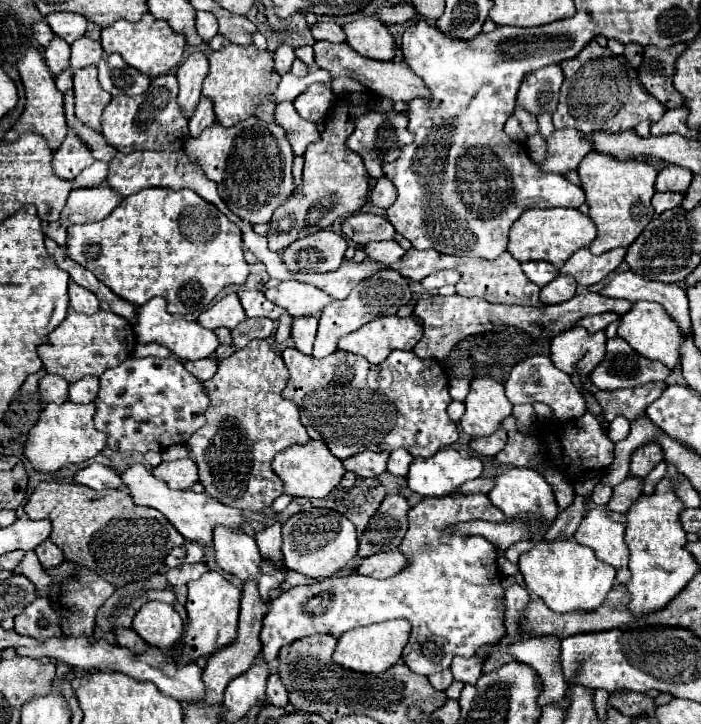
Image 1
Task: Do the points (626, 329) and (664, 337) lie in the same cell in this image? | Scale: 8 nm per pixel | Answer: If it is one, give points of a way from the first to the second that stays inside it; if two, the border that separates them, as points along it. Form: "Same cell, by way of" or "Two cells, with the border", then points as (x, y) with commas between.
Same cell, by way of (637, 325), (652, 328)

